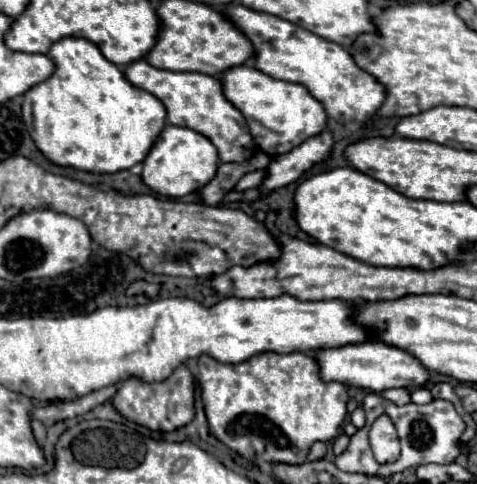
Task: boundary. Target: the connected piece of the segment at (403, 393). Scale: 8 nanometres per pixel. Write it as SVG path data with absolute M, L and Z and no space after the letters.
M387 389L381 393L385 399L389 399L391 403L397 403L397 405L405 405L411 401L409 397L409 389Z

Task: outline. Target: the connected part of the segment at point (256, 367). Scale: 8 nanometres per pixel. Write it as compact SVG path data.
M261 353L245 363L225 365L209 355L199 357L197 383L209 423L209 433L225 443L241 457L253 455L253 441L261 441L265 451L261 459L269 463L305 463L305 457L315 441L331 441L337 437L339 427L347 415L347 387L343 383L325 383L319 379L319 367L309 355L277 355Z

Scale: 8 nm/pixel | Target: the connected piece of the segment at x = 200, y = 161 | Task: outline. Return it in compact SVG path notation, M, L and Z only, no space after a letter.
M167 125L159 139L155 141L153 149L149 151L147 159L143 161L141 177L153 191L165 197L183 197L205 187L215 177L217 165L219 165L217 149L205 135L187 127Z

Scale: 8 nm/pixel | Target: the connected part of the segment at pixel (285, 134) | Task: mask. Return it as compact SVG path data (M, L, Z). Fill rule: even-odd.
M253 65L231 67L223 75L225 97L245 115L253 141L271 157L285 155L305 139L319 135L327 127L323 105L309 93L305 85L273 79Z

